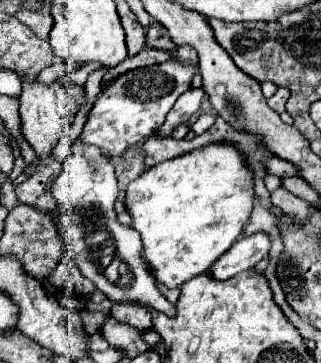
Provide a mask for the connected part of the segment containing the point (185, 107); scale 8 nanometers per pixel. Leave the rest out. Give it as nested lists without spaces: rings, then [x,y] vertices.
[[[190,88],[188,92],[184,92],[184,94],[176,100],[176,104],[172,106],[170,114],[166,116],[166,122],[158,128],[156,136],[158,136],[158,138],[170,136],[174,128],[178,128],[180,124],[188,122],[190,116],[200,110],[202,98],[204,98],[204,90],[202,90],[202,88]]]

